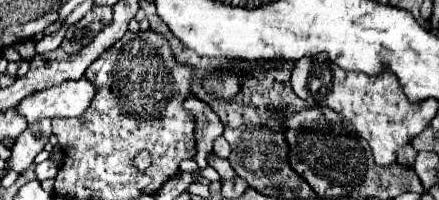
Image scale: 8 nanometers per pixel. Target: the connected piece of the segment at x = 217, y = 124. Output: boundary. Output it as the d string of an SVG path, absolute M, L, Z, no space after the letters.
M187 95L183 99L183 107L193 115L195 119L195 141L197 141L197 155L195 161L203 169L207 165L207 153L213 149L213 141L223 135L223 123L213 113L213 109L195 99L193 95Z

